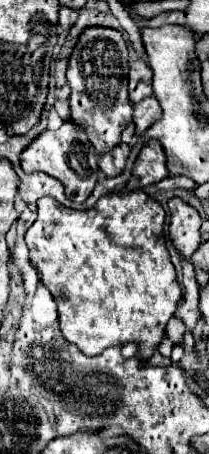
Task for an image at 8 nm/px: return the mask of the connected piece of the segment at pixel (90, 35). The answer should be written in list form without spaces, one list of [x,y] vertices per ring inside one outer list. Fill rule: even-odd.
[[[90,26],[80,36],[68,58],[68,86],[70,86],[70,116],[84,126],[88,140],[98,154],[120,144],[120,136],[132,120],[132,102],[128,100],[128,44],[114,28]]]

